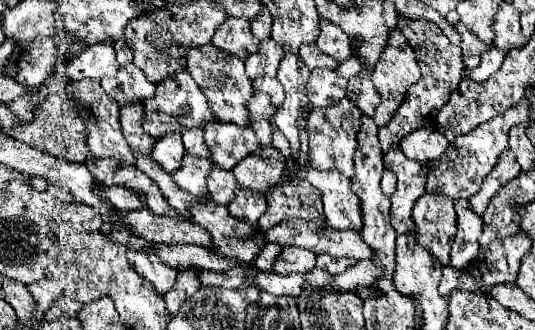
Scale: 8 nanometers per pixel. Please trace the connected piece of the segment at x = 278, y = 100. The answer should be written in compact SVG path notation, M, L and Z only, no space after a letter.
M269 76L259 77L252 83L256 92L264 92L270 96L273 106L282 106L285 99L285 93L282 85L277 78Z

